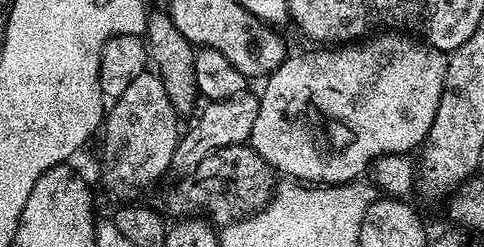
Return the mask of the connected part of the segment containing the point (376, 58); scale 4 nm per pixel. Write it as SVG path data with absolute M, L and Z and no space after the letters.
M381 32L376 36L366 37L364 40L354 41L352 44L337 44L332 48L309 48L306 54L290 53L284 62L275 68L273 73L264 79L261 94L257 98L257 115L255 128L251 128L248 145L252 146L260 158L267 165L272 166L278 175L289 180L296 180L301 184L320 184L339 186L346 182L355 182L361 174L370 169L378 158L385 154L408 155L416 151L424 143L425 137L431 132L431 124L435 124L435 112L439 112L439 100L443 96L443 80L447 76L449 63L446 51L437 50L424 40L418 40L404 32Z

